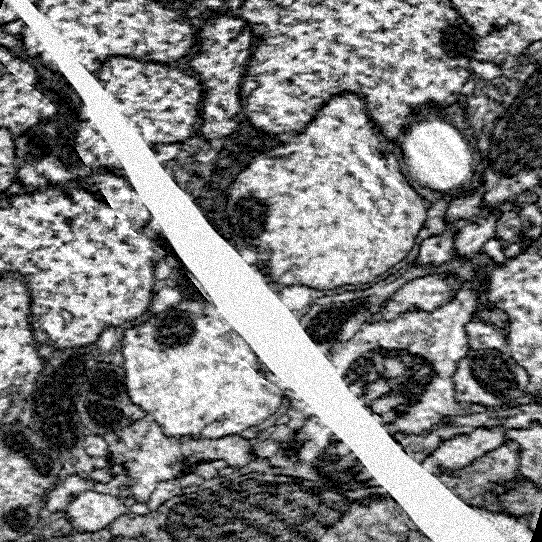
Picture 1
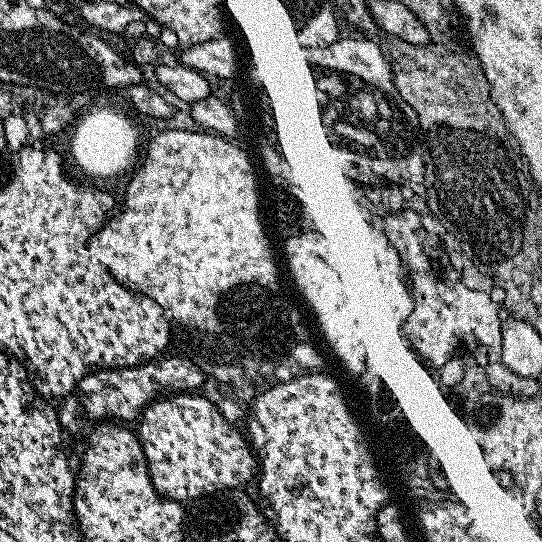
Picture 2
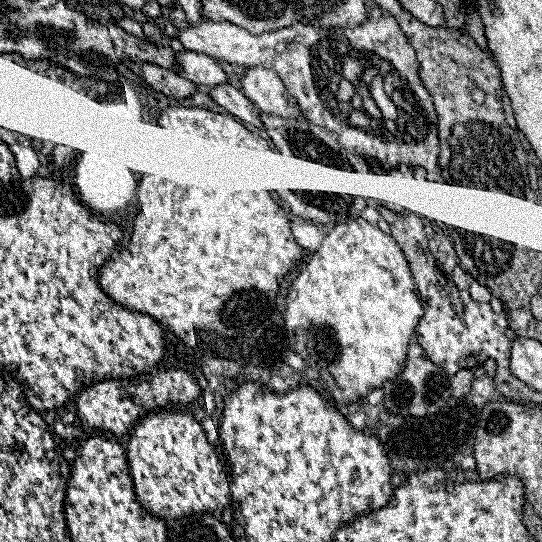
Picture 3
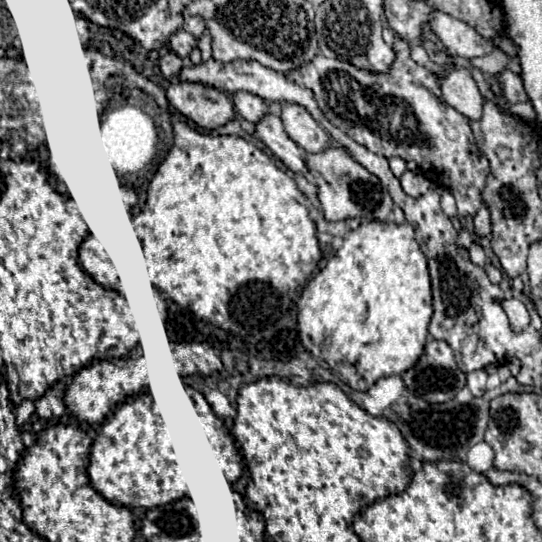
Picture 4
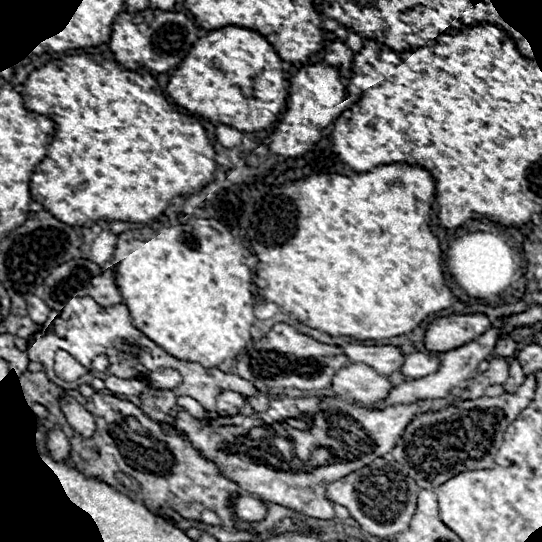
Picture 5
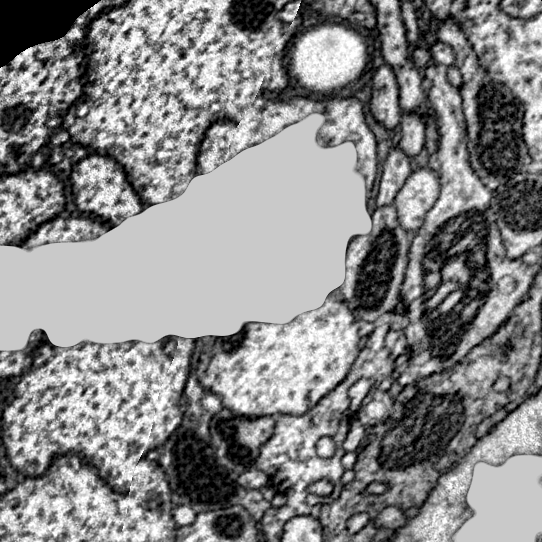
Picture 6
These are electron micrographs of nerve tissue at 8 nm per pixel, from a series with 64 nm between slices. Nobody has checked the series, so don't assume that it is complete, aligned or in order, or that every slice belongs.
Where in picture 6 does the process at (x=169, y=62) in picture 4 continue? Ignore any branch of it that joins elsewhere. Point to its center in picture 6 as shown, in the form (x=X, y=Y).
(x=421, y=57)

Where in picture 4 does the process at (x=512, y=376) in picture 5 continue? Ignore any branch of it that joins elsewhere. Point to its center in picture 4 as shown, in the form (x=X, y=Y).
(x=195, y=26)

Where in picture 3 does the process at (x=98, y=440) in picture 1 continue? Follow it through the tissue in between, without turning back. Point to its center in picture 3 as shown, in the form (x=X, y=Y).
(x=462, y=383)

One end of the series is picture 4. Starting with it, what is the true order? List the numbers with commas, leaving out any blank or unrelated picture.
4, 5, 6, 3, 2, 1

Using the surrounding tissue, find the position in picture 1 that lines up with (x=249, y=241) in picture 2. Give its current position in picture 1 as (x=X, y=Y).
(x=306, y=238)

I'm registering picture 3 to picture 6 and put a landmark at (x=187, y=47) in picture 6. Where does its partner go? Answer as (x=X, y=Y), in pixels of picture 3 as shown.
(x=19, y=270)

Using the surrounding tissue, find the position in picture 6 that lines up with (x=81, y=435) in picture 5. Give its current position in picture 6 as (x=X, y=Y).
(x=393, y=490)

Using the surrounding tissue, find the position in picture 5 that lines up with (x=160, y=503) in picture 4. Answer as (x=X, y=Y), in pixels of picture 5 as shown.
(x=192, y=47)

